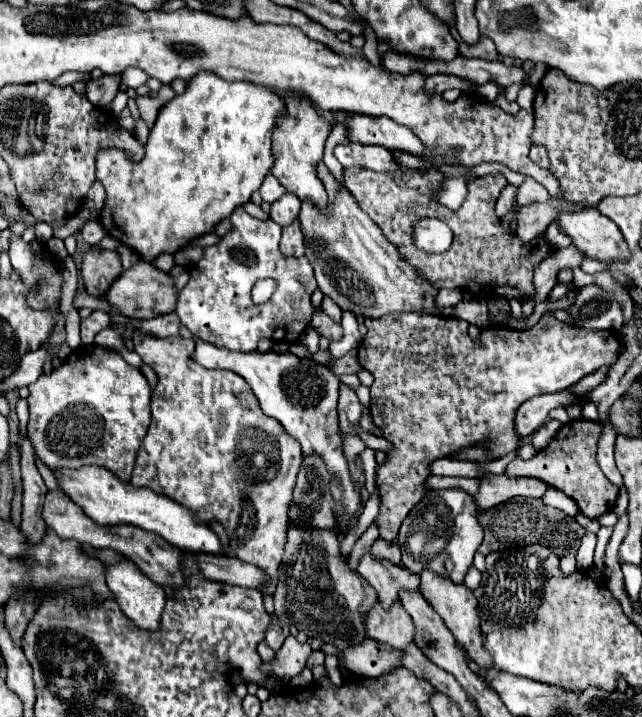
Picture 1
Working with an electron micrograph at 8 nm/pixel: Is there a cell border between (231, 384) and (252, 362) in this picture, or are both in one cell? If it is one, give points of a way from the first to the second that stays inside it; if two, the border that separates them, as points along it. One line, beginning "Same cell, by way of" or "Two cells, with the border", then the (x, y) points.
Two cells, with the border (198, 363), (209, 369), (232, 371), (242, 376), (248, 382), (249, 387), (252, 388), (253, 395), (258, 399), (262, 410)

